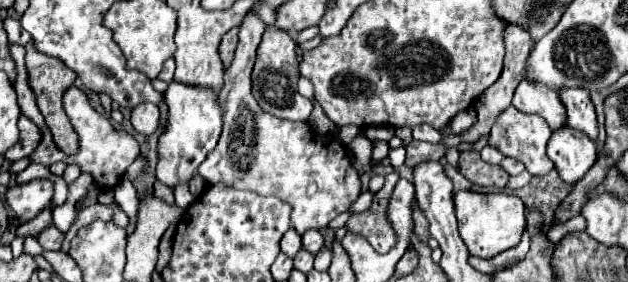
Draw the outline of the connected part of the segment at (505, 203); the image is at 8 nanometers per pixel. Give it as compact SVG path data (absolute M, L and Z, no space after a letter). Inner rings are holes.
M455 192L453 196L455 216L459 222L459 234L469 248L471 256L493 258L503 250L519 244L525 228L525 204L521 198L511 194L477 194L477 192Z

